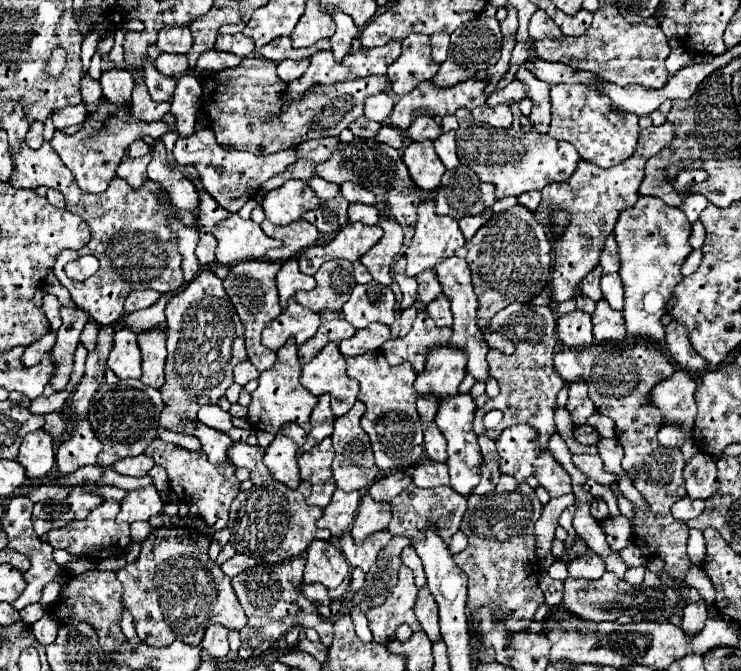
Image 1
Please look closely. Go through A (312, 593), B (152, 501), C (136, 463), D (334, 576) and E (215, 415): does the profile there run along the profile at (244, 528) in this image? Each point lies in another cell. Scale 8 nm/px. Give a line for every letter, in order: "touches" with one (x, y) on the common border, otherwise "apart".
A: apart
B: apart
C: apart
D: touches (315, 539)
E: apart

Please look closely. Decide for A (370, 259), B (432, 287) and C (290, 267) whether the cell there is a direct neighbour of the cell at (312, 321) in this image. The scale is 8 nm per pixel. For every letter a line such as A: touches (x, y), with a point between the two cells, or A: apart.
A: apart
B: apart
C: touches (287, 303)

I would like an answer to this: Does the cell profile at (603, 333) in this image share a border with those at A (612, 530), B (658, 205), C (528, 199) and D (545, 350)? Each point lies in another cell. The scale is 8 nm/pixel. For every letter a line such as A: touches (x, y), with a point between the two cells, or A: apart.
A: apart
B: touches (624, 325)
C: apart
D: apart

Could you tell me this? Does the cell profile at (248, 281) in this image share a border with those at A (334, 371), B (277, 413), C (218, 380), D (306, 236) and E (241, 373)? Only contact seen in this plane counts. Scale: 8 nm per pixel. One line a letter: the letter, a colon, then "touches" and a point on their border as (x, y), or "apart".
A: apart
B: touches (272, 364)
C: touches (238, 317)
D: touches (273, 259)
E: touches (254, 365)

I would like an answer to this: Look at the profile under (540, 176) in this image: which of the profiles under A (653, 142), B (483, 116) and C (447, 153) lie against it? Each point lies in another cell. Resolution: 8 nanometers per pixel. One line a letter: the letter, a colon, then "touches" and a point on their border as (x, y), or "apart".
A: touches (562, 181)
B: touches (487, 124)
C: touches (456, 148)

